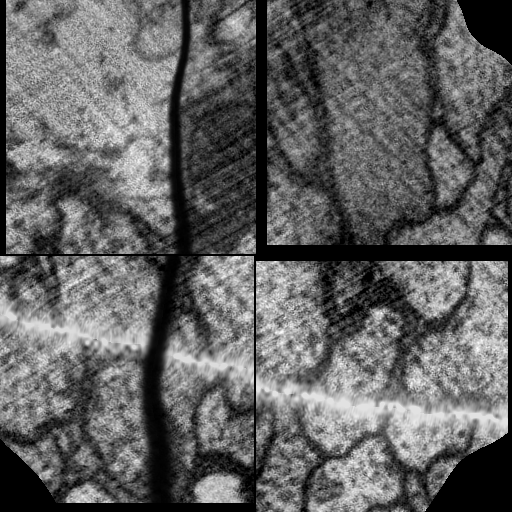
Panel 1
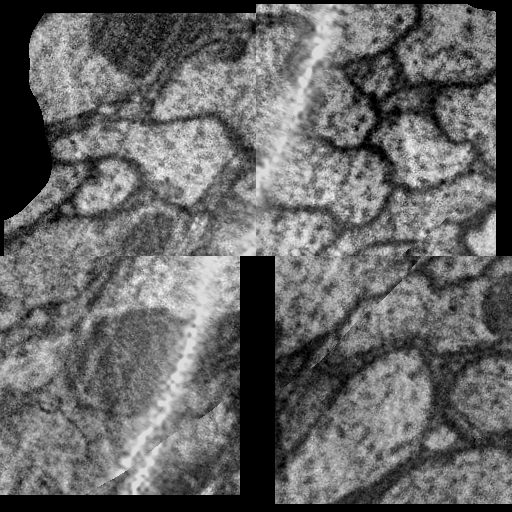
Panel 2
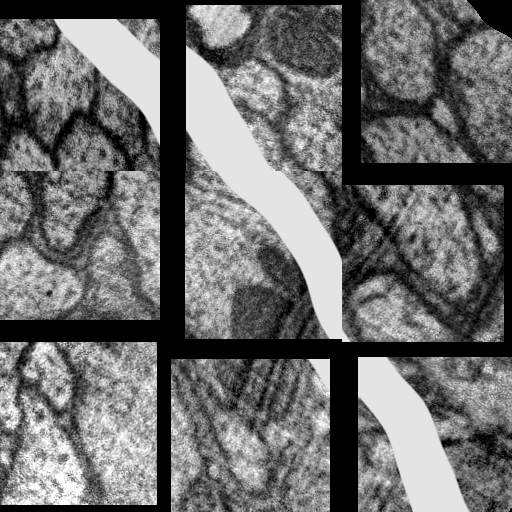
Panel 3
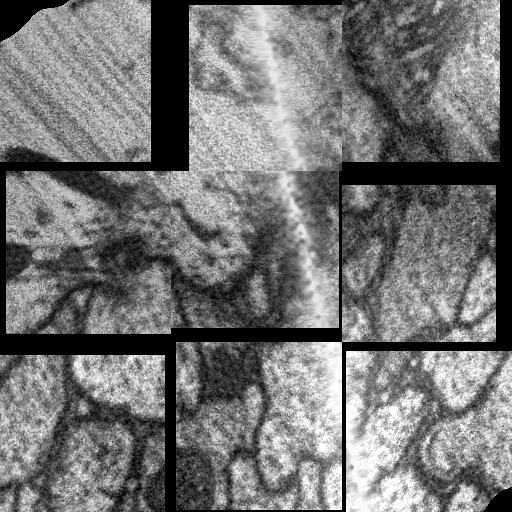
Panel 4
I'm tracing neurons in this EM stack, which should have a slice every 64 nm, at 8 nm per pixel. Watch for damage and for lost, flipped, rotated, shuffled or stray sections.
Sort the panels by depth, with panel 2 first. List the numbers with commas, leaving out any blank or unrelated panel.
2, 3, 1, 4

